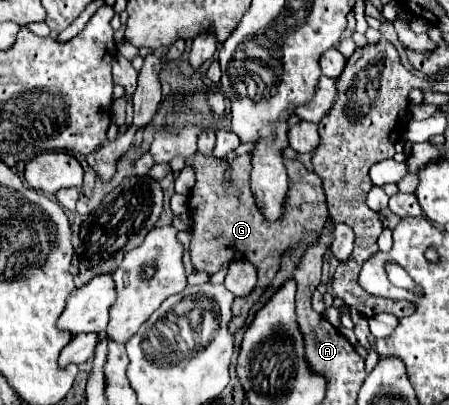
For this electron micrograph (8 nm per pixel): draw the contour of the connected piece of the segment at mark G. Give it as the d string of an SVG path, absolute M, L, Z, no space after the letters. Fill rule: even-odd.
M200 153L192 155L186 159L186 165L194 167L196 171L196 185L188 197L188 207L192 213L192 221L194 221L194 237L190 243L190 255L192 255L192 263L196 267L196 271L206 271L206 273L216 273L222 265L234 261L234 259L250 259L250 263L258 269L258 285L256 289L248 295L248 297L238 297L234 301L234 317L230 323L230 331L236 333L240 327L244 327L244 321L248 317L248 311L254 307L254 303L260 301L260 297L264 295L264 291L268 289L268 285L272 283L272 279L276 277L278 269L280 269L280 257L294 245L302 243L308 237L318 237L322 227L326 225L328 219L328 207L326 207L326 195L322 189L322 181L318 179L318 175L310 173L300 161L292 161L286 159L286 167L288 167L288 177L292 179L290 183L290 193L288 193L288 201L286 201L286 209L284 209L284 217L274 221L274 223L266 223L258 205L254 203L254 197L250 193L250 155L240 155L234 157L230 163L226 163L224 159L208 159L202 157ZM232 167L232 183L228 189L222 187L222 179L224 179L224 171Z

